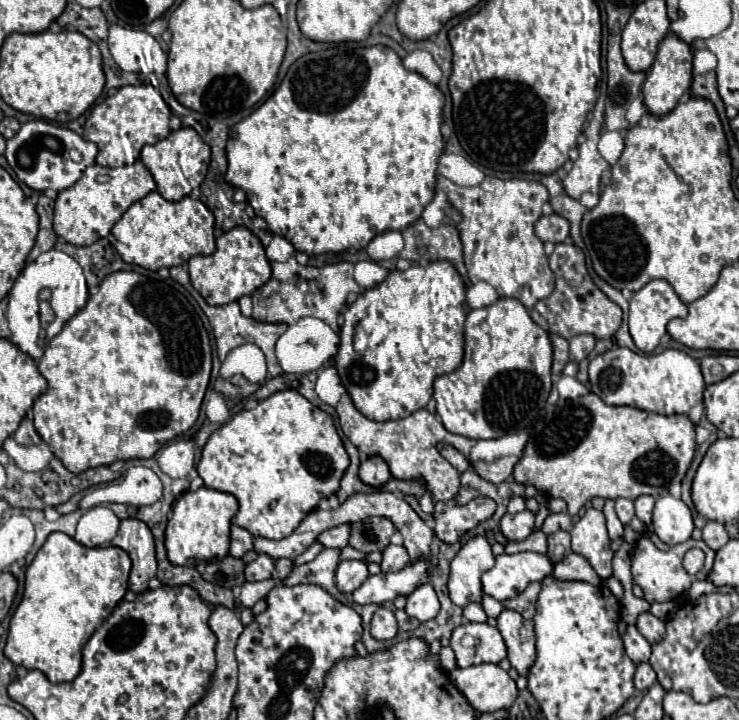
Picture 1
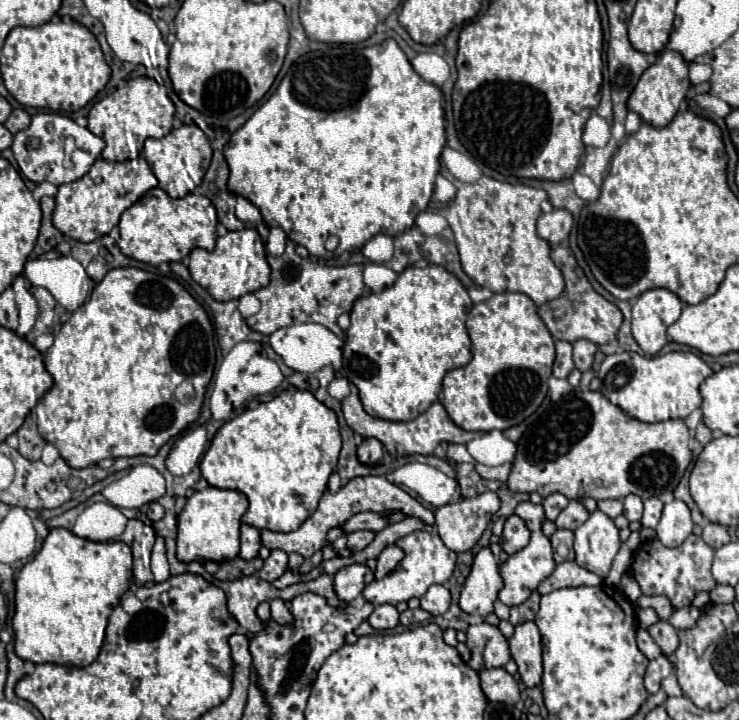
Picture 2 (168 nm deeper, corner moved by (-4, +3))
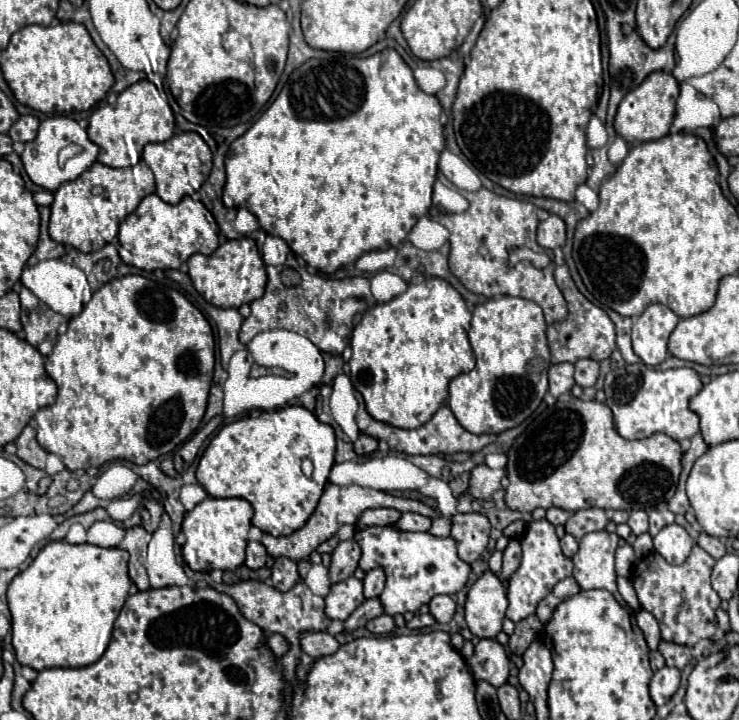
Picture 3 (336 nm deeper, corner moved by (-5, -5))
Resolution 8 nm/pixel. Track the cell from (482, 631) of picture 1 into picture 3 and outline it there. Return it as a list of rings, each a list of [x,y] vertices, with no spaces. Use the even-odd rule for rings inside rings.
[[[477,639],[475,653],[467,659],[475,679],[483,679],[493,687],[501,687],[509,677],[509,657],[501,643],[495,639]]]

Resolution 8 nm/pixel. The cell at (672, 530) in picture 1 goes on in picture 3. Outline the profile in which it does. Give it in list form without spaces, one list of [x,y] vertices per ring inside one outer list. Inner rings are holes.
[[[673,523],[663,527],[655,537],[653,537],[653,547],[655,551],[671,565],[679,565],[687,559],[687,555],[691,553],[693,547],[693,539],[689,537],[689,533]]]

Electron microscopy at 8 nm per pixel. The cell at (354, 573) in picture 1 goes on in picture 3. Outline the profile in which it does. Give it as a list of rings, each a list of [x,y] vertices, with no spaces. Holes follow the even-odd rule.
[[[349,577],[331,587],[331,593],[325,597],[325,615],[345,621],[363,601],[363,583],[357,577]]]

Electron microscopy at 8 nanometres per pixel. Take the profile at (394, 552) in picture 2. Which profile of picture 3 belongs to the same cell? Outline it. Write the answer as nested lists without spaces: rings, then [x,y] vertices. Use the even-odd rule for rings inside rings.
[[[377,567],[377,569],[367,571],[367,575],[363,579],[363,585],[365,585],[365,597],[367,599],[379,597],[383,587],[385,587],[385,573],[383,573],[383,569]]]

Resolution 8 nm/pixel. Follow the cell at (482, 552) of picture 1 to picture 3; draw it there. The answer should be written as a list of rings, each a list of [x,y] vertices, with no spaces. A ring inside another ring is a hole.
[[[487,571],[467,593],[465,621],[477,639],[493,639],[503,627],[505,611],[505,587],[497,575]]]

